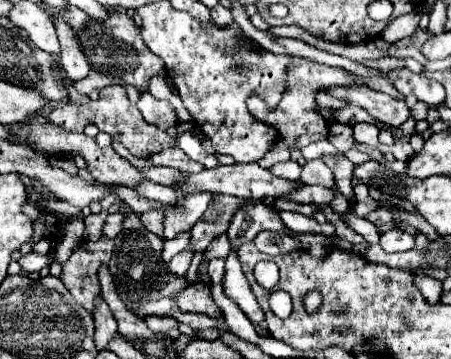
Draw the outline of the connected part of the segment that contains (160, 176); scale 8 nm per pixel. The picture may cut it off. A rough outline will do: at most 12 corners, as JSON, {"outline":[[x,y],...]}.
{"outline":[[126,148],[116,150],[148,180],[174,186],[184,176],[174,168],[154,166],[150,160],[134,158]]}

